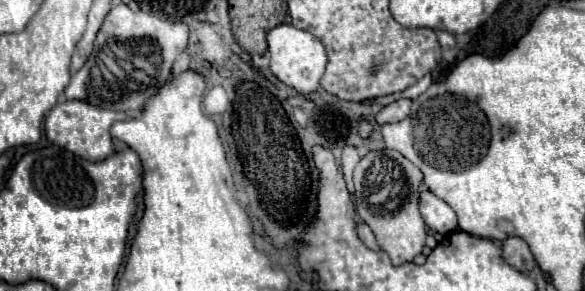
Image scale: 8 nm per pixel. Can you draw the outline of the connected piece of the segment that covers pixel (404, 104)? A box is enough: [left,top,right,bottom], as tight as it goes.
[376,98,412,126]

